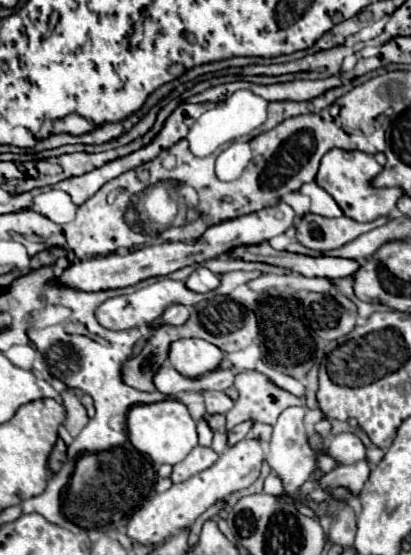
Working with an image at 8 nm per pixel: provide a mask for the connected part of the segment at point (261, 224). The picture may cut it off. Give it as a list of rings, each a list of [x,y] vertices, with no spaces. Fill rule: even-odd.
[[[278,202],[276,206],[268,206],[268,208],[262,208],[258,212],[250,212],[246,216],[238,216],[238,218],[220,222],[216,226],[210,226],[194,242],[162,242],[162,244],[146,246],[146,248],[132,250],[132,252],[126,252],[126,254],[106,254],[106,256],[96,256],[96,258],[84,260],[80,264],[74,264],[74,266],[66,268],[60,276],[60,284],[74,286],[74,288],[84,290],[84,292],[134,286],[140,280],[148,280],[148,278],[156,278],[156,276],[168,276],[174,270],[180,270],[184,266],[202,264],[206,260],[230,254],[238,246],[264,244],[270,238],[284,234],[294,224],[294,218],[296,218],[294,210],[288,204]]]

